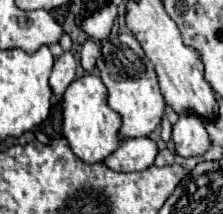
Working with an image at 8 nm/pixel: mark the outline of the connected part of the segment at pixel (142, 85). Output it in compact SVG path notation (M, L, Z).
M114 34L108 40L102 42L102 60L104 66L100 68L100 78L108 88L108 104L112 110L116 110L122 116L122 128L120 134L124 138L136 138L136 136L148 136L162 120L164 114L164 98L160 94L158 88L158 80L156 80L156 72L154 72L154 64L148 60L148 56L144 54L142 46L138 44L138 40L132 34Z

